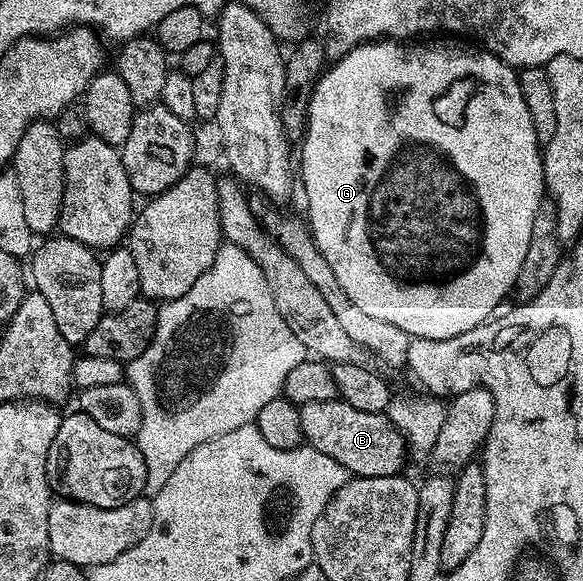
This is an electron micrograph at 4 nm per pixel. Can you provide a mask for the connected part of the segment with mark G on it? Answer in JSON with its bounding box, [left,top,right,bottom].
[299,38,547,339]

